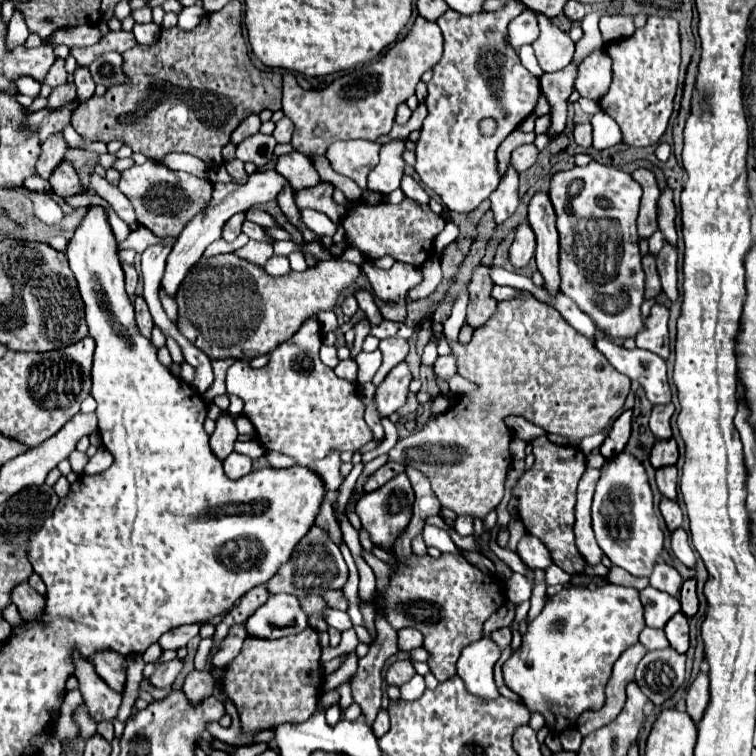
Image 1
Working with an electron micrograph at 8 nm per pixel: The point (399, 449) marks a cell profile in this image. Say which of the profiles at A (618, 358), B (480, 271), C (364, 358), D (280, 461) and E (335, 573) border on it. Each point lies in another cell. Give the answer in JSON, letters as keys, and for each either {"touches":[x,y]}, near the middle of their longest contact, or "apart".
{"A":{"touches":[611,363]},"B":{"touches":[490,318]},"C":"apart","D":"apart","E":"apart"}

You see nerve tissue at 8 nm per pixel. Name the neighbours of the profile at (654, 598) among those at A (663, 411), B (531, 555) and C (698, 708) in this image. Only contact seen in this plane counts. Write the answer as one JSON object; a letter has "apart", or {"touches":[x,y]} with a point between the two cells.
{"A":"apart","B":"apart","C":"apart"}

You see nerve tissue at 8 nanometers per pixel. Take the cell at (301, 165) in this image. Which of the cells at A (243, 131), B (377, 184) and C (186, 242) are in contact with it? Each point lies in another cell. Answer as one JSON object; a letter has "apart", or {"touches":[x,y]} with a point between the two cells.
{"A":"apart","B":"apart","C":{"touches":[282,175]}}

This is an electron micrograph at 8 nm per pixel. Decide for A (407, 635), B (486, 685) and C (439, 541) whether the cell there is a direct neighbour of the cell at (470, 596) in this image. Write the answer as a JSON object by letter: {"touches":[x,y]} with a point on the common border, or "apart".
{"A":{"touches":[417,630]},"B":{"touches":[462,650]},"C":{"touches":[453,553]}}

